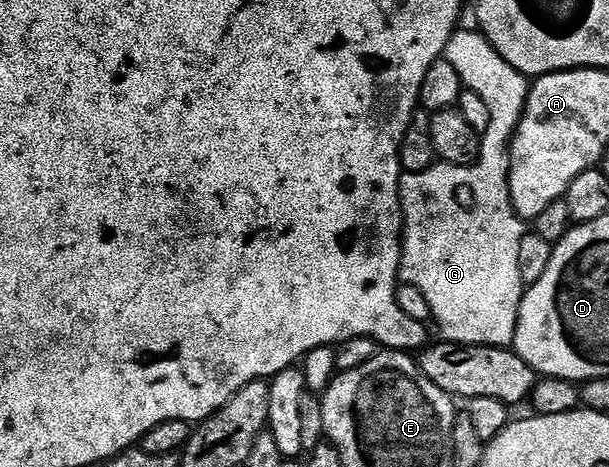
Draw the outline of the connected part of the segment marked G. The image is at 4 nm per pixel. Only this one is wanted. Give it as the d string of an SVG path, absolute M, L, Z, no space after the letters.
M458 28L454 30L451 40L447 44L444 57L459 72L461 85L464 89L475 92L475 96L483 96L483 104L487 104L487 112L491 112L491 124L487 124L487 132L481 139L481 157L471 166L450 166L448 164L434 164L430 170L405 174L401 179L401 212L403 215L403 237L401 240L401 269L399 278L402 283L419 288L429 305L429 313L432 321L437 321L437 326L441 329L440 337L446 342L460 342L462 346L513 346L513 337L517 331L517 313L519 312L519 291L523 283L519 276L519 244L523 236L527 233L526 223L515 212L511 204L511 192L509 191L509 144L513 140L513 134L517 131L519 120L525 111L525 102L529 99L530 79L524 74L520 74L514 66L507 64L503 56L489 43L488 38L476 29L464 30Z

